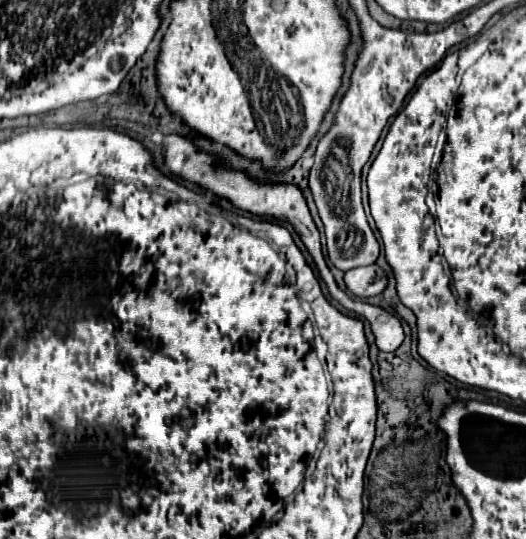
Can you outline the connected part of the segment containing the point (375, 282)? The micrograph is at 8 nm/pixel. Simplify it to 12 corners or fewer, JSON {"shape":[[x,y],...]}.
{"shape":[[376,263],[344,275],[360,299],[380,295],[388,277]]}

